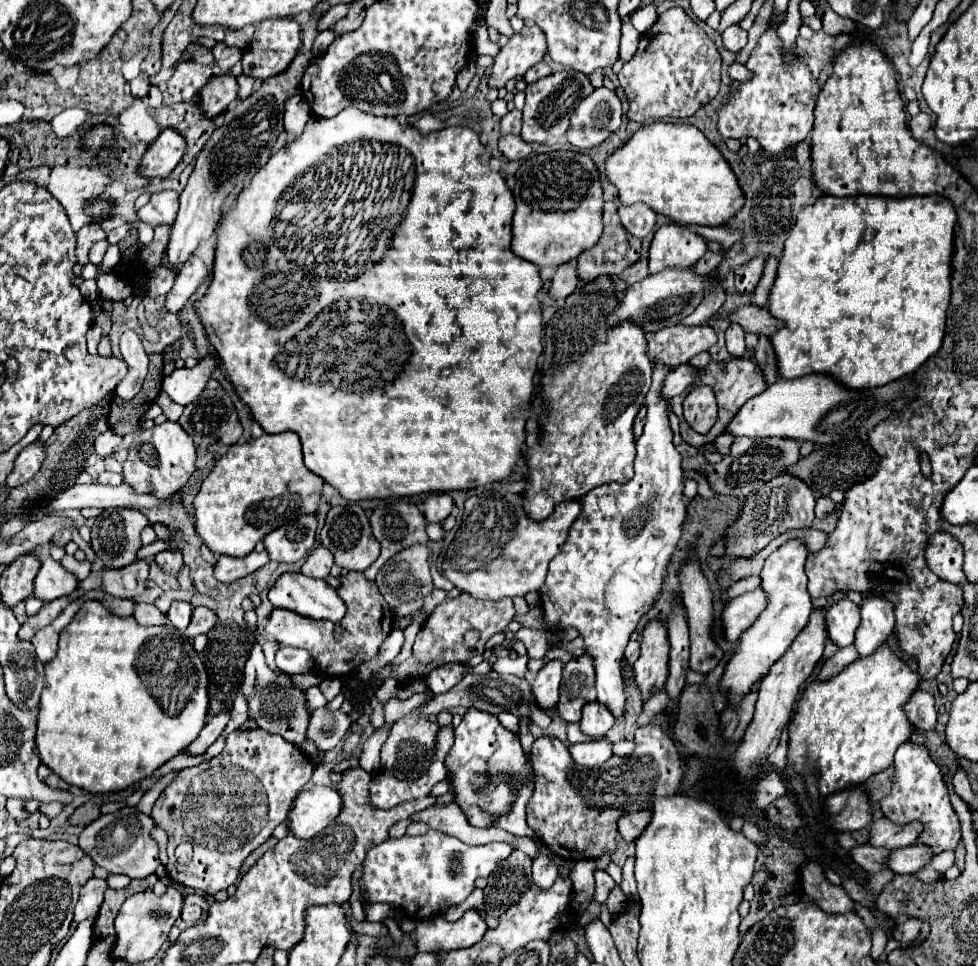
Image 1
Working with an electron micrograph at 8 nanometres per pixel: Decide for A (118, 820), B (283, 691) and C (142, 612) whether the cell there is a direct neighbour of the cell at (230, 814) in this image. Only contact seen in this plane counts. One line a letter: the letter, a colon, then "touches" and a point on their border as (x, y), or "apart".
A: touches (153, 821)
B: touches (278, 734)
C: apart

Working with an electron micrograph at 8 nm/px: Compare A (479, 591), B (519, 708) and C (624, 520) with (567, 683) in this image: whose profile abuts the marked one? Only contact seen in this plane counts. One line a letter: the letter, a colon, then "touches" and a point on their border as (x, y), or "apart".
A: apart
B: apart
C: touches (595, 672)

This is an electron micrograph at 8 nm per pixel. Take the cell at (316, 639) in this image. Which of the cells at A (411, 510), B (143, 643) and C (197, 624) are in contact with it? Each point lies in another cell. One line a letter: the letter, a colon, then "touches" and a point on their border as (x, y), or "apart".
A: touches (367, 577)
B: apart
C: apart

